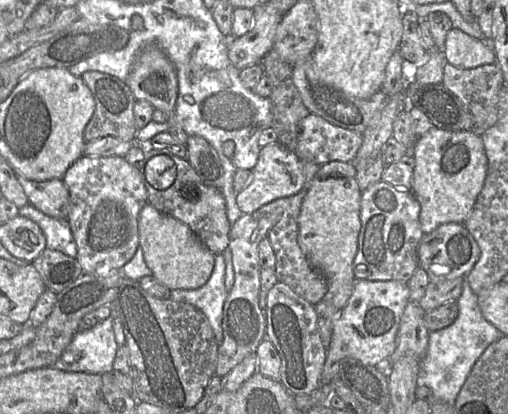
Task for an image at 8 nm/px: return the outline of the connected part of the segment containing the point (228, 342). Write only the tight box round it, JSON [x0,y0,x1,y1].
[215,198,290,378]

